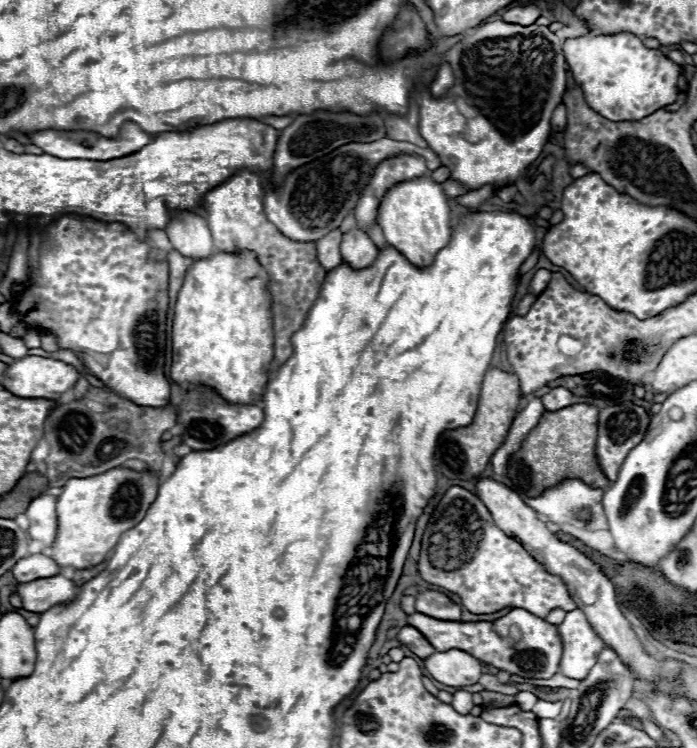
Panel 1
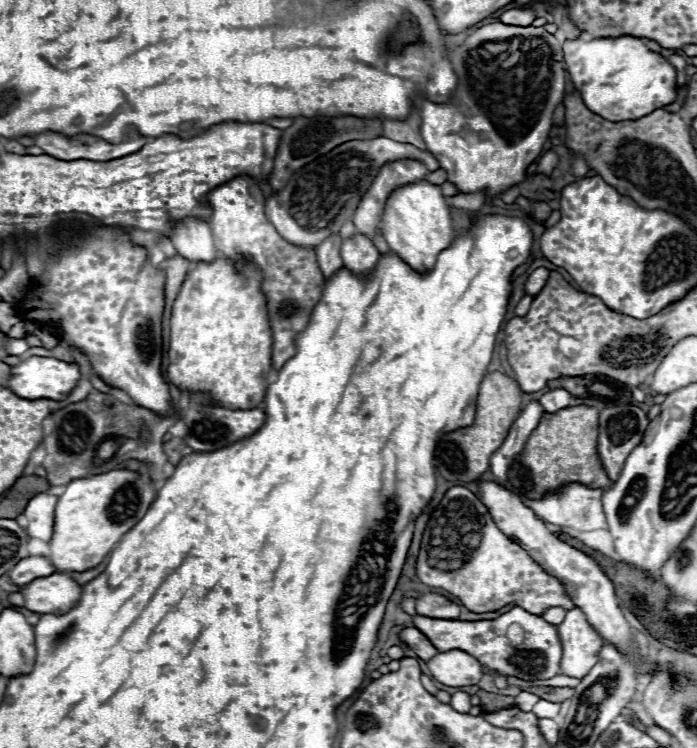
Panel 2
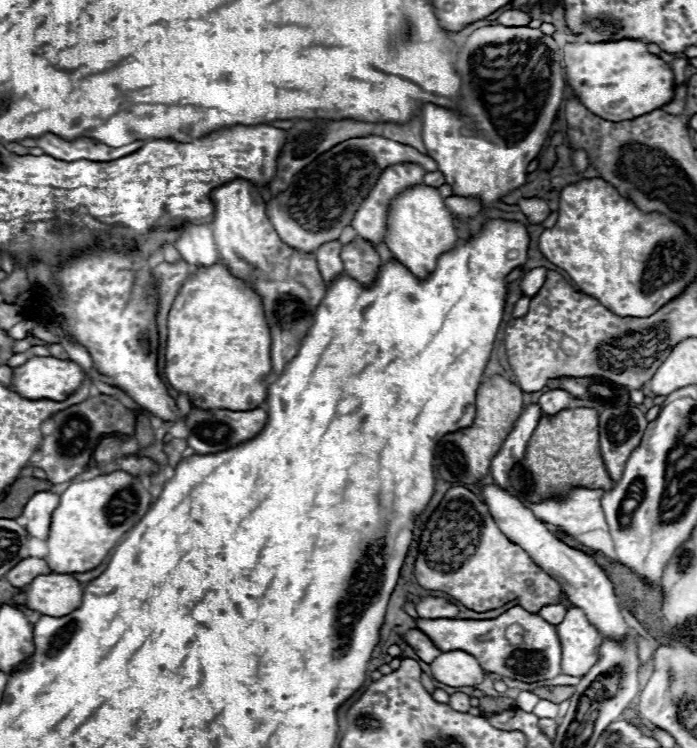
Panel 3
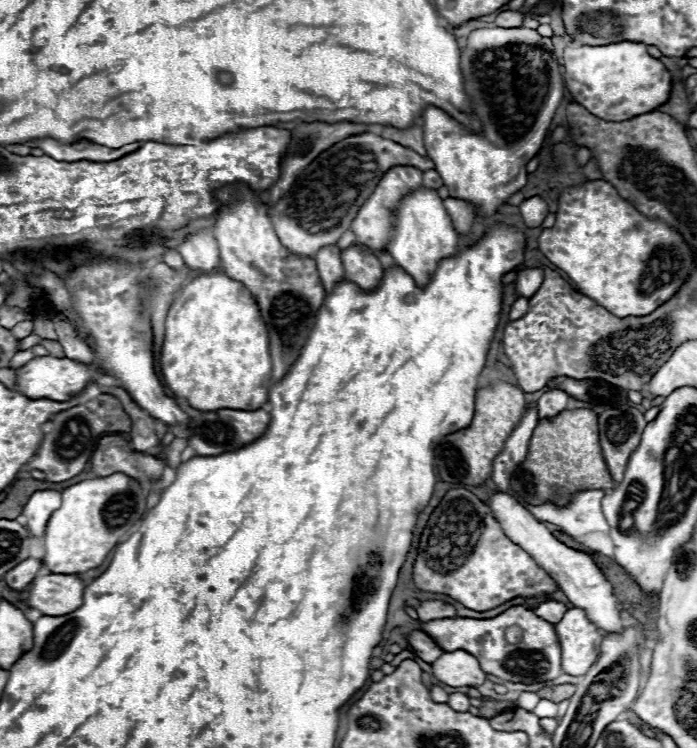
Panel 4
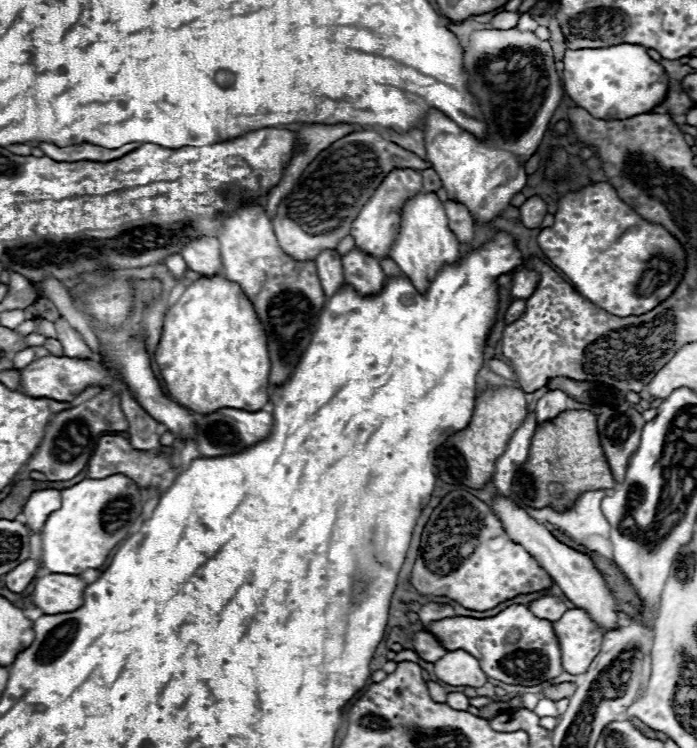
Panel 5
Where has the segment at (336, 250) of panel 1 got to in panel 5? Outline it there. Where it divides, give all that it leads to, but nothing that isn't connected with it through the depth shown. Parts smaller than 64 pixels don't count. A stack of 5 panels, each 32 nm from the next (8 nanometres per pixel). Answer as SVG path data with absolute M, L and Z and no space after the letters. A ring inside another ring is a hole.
M324 250L316 258L316 268L320 276L322 290L326 298L332 298L340 286L344 286L344 272L342 272L342 260L336 250Z

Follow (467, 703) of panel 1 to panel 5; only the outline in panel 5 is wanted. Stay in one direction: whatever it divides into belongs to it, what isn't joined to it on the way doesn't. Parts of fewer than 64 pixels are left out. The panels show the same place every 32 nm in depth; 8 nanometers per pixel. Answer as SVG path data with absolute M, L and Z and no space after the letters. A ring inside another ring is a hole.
M450 692L446 698L446 704L454 710L468 710L468 698L462 692Z

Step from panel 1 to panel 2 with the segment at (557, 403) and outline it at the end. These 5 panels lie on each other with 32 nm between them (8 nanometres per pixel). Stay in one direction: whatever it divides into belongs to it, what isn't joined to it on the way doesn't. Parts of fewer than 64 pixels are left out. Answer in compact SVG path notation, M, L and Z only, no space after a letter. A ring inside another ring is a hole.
M554 388L554 390L550 390L548 394L544 394L538 402L544 406L544 412L554 414L554 412L558 412L558 410L562 410L562 408L568 408L572 398L574 398L574 396L572 396L570 392L566 392L564 388Z

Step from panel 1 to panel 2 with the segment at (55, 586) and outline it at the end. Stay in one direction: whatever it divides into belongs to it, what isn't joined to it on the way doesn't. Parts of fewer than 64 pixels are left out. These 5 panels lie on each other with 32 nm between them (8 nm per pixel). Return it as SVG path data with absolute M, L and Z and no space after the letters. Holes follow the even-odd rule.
M66 574L40 576L20 588L24 606L38 614L64 614L80 600L82 586Z

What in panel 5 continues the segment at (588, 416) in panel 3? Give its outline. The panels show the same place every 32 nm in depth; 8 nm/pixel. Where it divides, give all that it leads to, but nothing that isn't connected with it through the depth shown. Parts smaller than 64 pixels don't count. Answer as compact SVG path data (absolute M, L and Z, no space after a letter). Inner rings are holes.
M566 410L550 422L538 426L530 444L528 460L512 482L512 496L530 508L550 506L556 512L564 512L574 506L574 500L580 494L614 486L616 480L598 438L596 414L590 410Z

